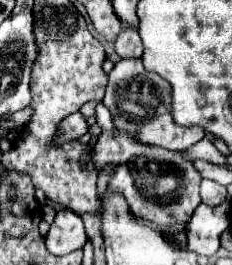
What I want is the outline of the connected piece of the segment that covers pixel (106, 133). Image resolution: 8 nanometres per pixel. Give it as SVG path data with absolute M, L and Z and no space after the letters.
M103 103L95 107L97 125L101 127L101 135L95 143L95 167L99 171L105 165L113 167L113 175L107 183L111 191L119 191L131 207L131 211L139 217L155 221L159 225L173 225L181 221L189 221L193 211L199 205L199 171L191 161L183 159L177 151L167 151L161 147L151 147L137 143L129 135L115 131L113 117Z

